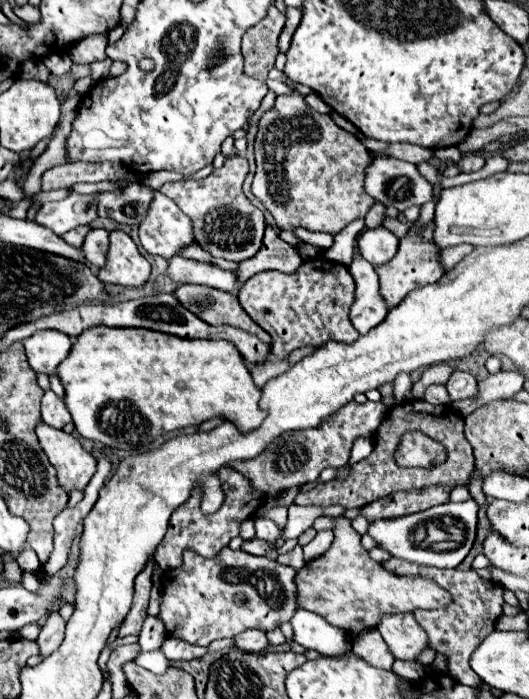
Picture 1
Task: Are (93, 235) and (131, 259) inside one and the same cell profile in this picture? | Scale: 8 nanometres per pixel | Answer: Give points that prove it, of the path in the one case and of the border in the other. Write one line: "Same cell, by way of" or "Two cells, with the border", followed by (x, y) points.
Two cells, with the border (96, 270), (103, 268), (106, 265), (107, 253), (109, 250), (110, 231)

